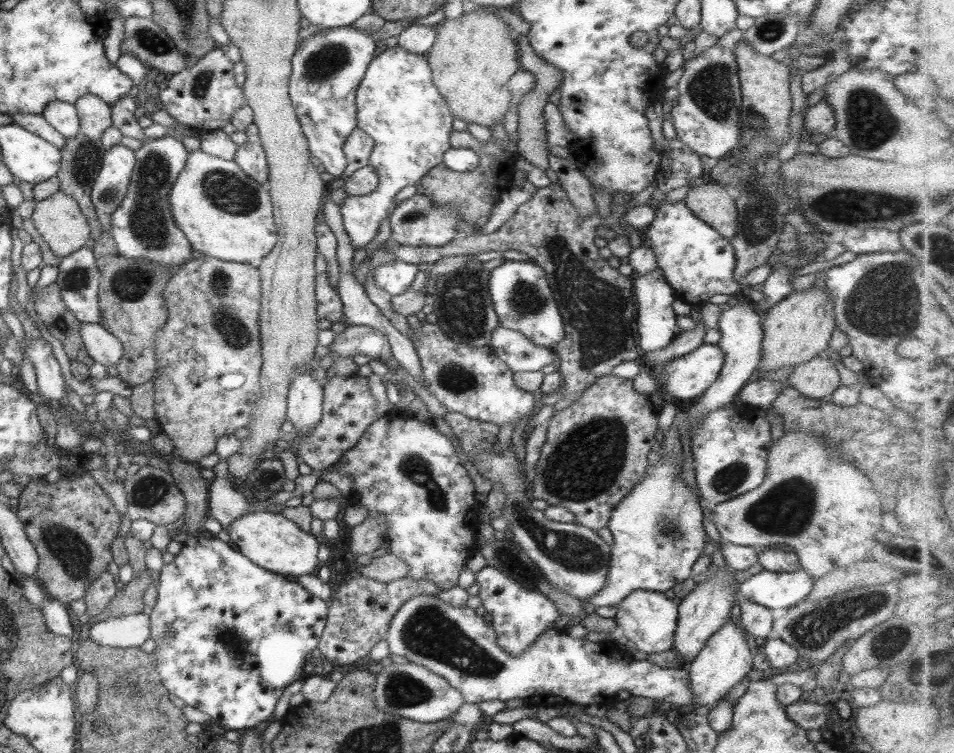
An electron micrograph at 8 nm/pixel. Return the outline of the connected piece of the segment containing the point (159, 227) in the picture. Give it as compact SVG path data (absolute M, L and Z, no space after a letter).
M169 135L149 140L149 142L141 143L141 146L134 151L134 167L131 172L127 193L117 207L109 216L111 224L111 236L113 236L115 248L119 256L126 258L147 258L163 268L171 266L175 269L185 264L191 259L191 243L185 239L183 232L179 231L173 217L171 216L171 207L169 207L169 190L177 174L183 170L185 158L187 158L187 150L183 147L182 142L176 136Z

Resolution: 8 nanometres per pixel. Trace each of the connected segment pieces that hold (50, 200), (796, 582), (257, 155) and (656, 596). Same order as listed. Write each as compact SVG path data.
M57 190L51 196L36 202L30 220L42 239L47 243L49 250L58 259L79 250L90 242L90 228L85 216L79 210L77 202L71 196L65 196L61 190Z
M801 567L789 572L762 569L738 584L737 590L745 599L777 614L802 602L813 587L813 581Z
M248 140L245 144L239 145L232 161L255 182L259 184L267 182L266 154L258 142Z
M633 591L615 607L617 610L613 619L616 622L618 634L625 636L628 644L647 655L671 649L678 614L678 606L671 599L664 597L660 592Z

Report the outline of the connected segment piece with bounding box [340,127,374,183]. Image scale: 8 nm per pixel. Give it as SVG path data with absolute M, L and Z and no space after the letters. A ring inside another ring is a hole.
M358 127L349 133L342 146L346 160L345 168L343 168L342 175L340 176L342 183L351 172L355 172L355 170L368 165L368 158L373 145L373 139Z

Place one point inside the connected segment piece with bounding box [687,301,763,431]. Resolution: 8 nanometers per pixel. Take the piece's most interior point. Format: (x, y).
(740, 326)

